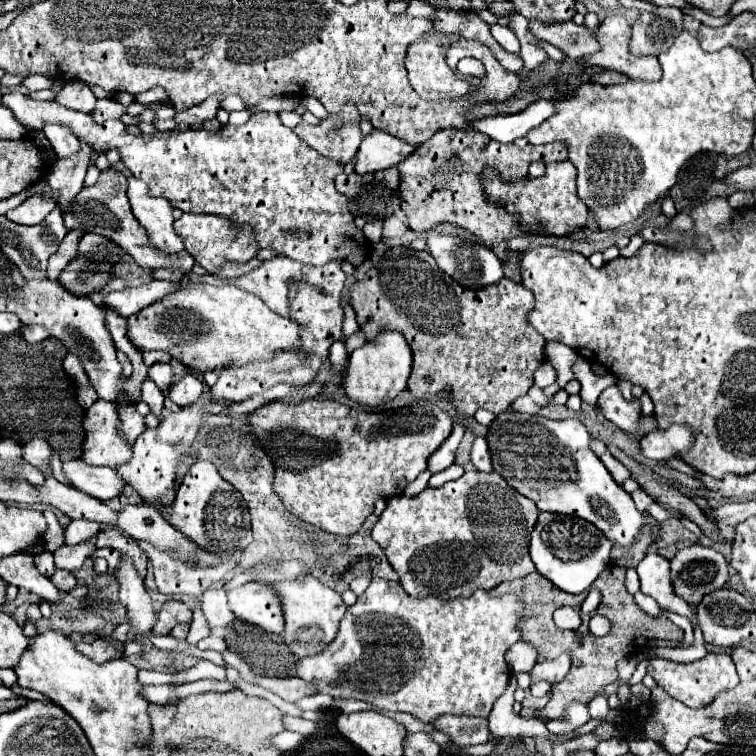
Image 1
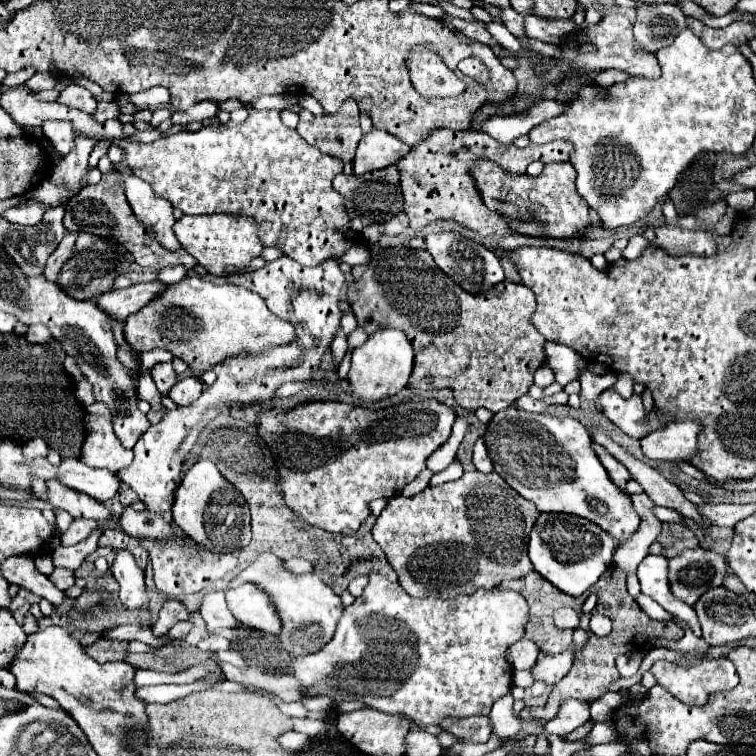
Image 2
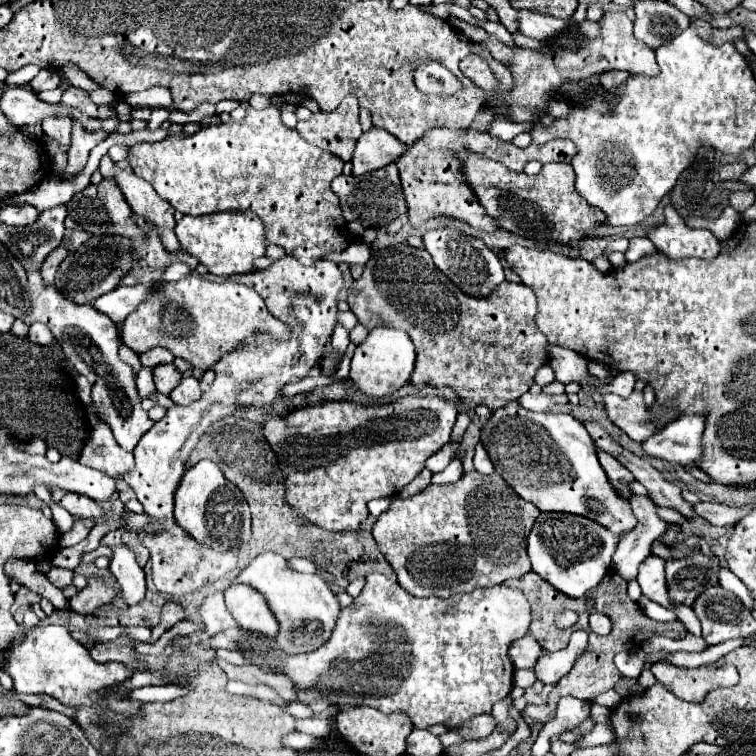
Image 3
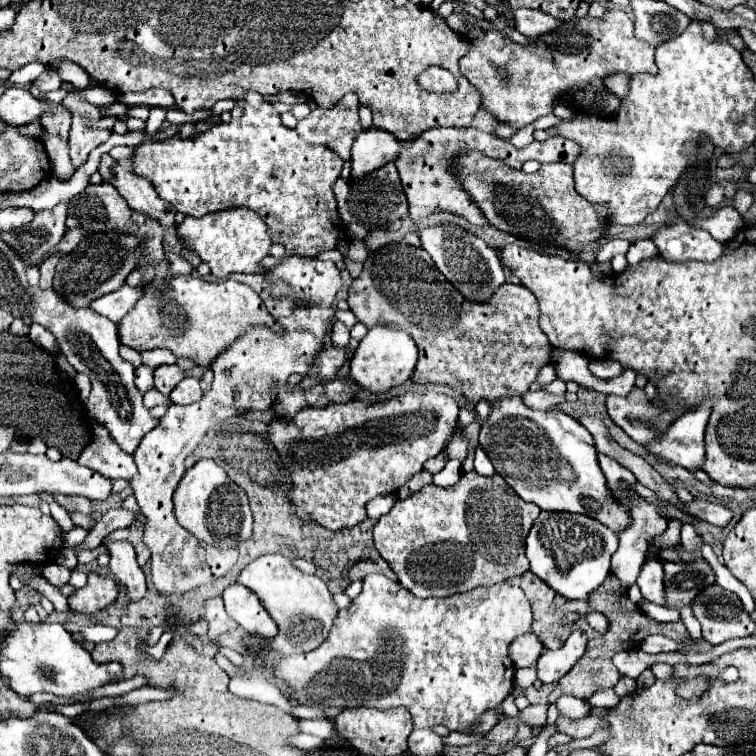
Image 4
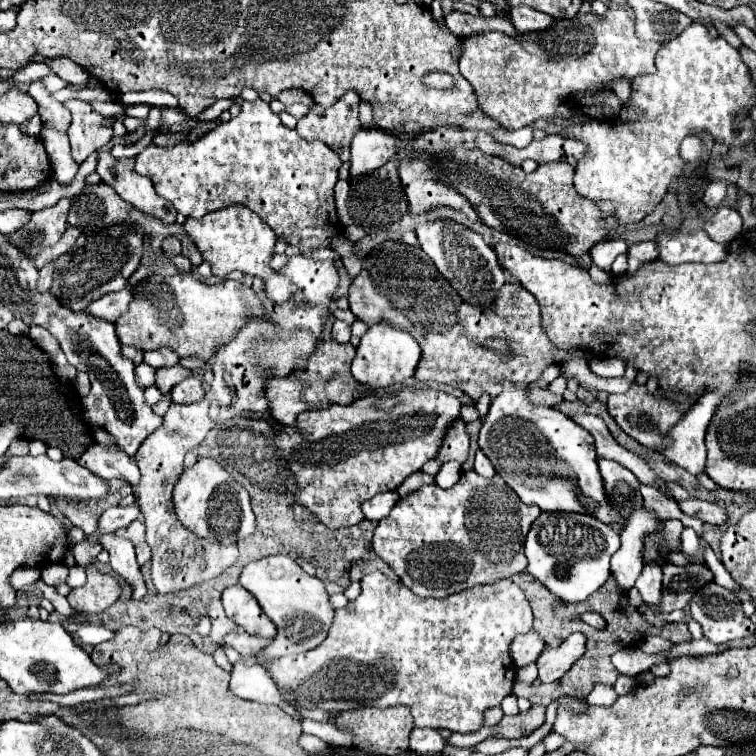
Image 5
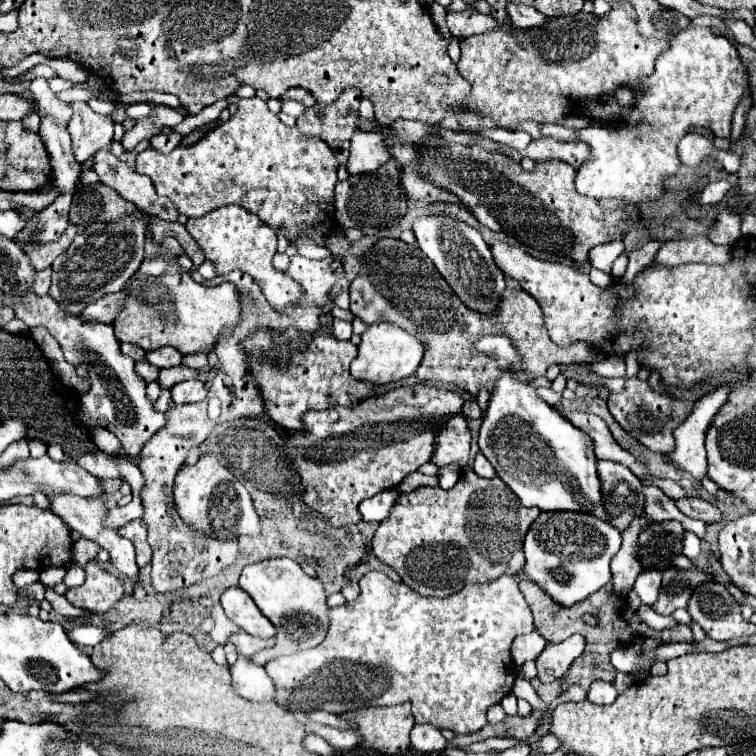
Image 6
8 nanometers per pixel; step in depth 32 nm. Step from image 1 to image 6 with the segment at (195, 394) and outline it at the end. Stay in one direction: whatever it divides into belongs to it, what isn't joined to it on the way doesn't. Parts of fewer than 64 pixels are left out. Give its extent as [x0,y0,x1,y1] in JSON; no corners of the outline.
[172,378,206,404]

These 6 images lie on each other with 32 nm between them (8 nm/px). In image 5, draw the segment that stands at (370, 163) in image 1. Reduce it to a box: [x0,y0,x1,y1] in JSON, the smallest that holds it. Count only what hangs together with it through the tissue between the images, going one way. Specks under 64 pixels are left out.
[350,128,396,176]

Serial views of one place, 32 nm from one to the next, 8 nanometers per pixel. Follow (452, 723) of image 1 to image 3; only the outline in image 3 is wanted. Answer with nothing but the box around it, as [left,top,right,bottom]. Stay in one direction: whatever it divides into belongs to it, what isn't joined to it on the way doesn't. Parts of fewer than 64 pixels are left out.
[456,714,496,740]

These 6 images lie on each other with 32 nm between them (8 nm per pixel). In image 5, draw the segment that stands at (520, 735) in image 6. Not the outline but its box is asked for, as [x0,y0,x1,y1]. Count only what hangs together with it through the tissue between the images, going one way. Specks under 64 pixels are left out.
[494,706,544,738]

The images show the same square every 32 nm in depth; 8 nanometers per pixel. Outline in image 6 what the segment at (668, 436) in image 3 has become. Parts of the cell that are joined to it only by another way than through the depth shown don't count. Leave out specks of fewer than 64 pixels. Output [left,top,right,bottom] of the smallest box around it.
[672,388,730,480]

